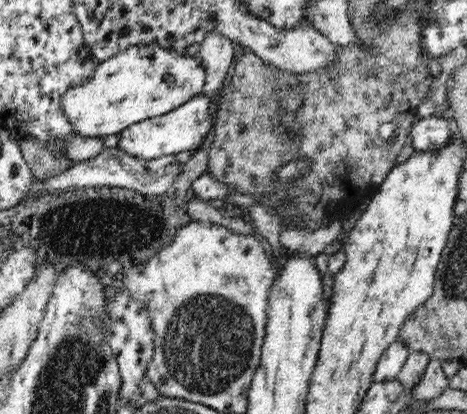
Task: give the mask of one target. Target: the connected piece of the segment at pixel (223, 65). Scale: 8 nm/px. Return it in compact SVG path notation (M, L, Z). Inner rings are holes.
M213 32L203 40L198 55L203 61L206 72L206 83L202 94L211 97L223 92L225 88L223 82L231 68L231 62L237 58L233 44L231 40Z

